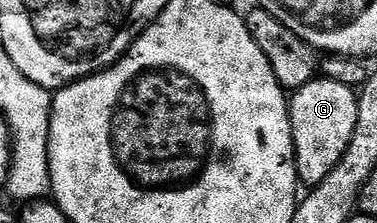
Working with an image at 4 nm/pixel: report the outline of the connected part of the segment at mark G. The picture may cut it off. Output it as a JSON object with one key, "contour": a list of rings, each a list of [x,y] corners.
{"contour":[[[316,76],[289,98],[291,131],[295,145],[295,172],[300,183],[314,188],[343,159],[357,128],[359,99],[343,82]]]}

